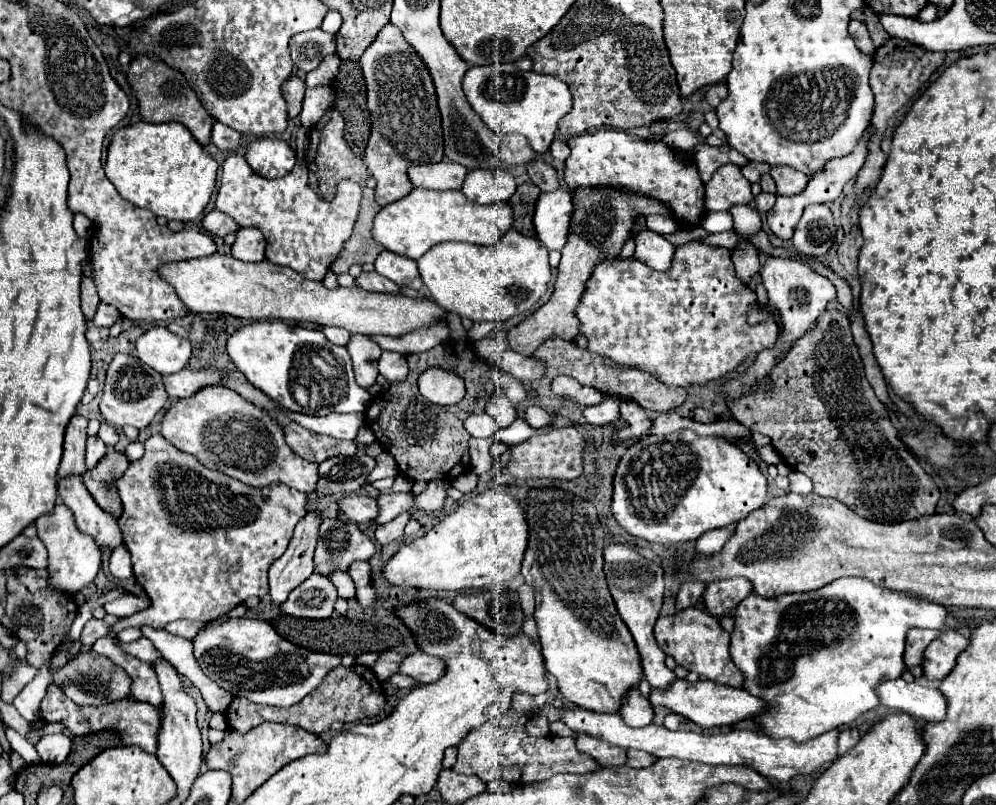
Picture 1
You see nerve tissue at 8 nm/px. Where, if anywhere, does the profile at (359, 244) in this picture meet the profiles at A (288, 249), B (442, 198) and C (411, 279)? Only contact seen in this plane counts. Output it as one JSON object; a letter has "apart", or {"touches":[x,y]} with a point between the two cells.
{"A":{"touches":[342,246]},"B":{"touches":[371,231]},"C":{"touches":[377,257]}}

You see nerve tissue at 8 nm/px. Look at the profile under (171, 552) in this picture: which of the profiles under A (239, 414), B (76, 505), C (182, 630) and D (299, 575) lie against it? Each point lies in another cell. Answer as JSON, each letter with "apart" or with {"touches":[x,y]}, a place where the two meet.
{"A":{"touches":[228,474]},"B":{"touches":[120,531]},"C":{"touches":[186,618]},"D":{"touches":[284,552]}}

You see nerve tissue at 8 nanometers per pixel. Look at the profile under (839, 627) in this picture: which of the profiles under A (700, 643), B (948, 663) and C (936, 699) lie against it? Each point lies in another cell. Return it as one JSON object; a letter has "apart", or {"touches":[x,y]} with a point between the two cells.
{"A":{"touches":[734,662]},"B":{"touches":[946,629]},"C":{"touches":[878,682]}}

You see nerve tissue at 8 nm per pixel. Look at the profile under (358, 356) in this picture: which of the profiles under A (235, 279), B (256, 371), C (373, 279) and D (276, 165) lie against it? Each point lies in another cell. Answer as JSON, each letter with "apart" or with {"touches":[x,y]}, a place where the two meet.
{"A":{"touches":[364,334]},"B":{"touches":[353,370]},"C":"apart","D":"apart"}

